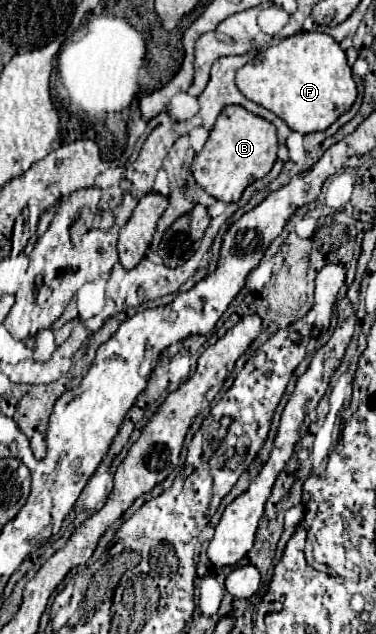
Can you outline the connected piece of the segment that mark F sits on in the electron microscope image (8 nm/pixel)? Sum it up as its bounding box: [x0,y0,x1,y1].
[237,31,357,135]

